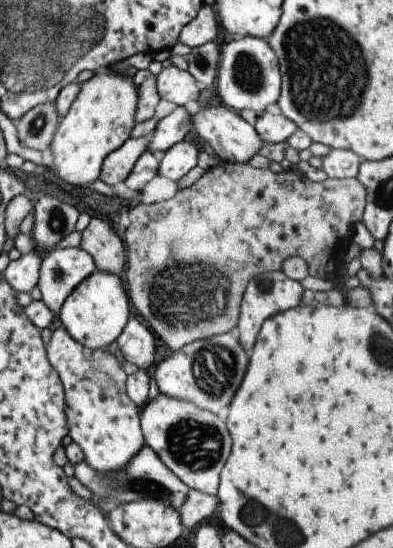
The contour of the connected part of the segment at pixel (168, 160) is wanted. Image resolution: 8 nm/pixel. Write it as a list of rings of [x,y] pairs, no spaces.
[[[191,137],[182,139],[159,155],[157,174],[176,183],[188,170],[196,166],[198,152]]]

